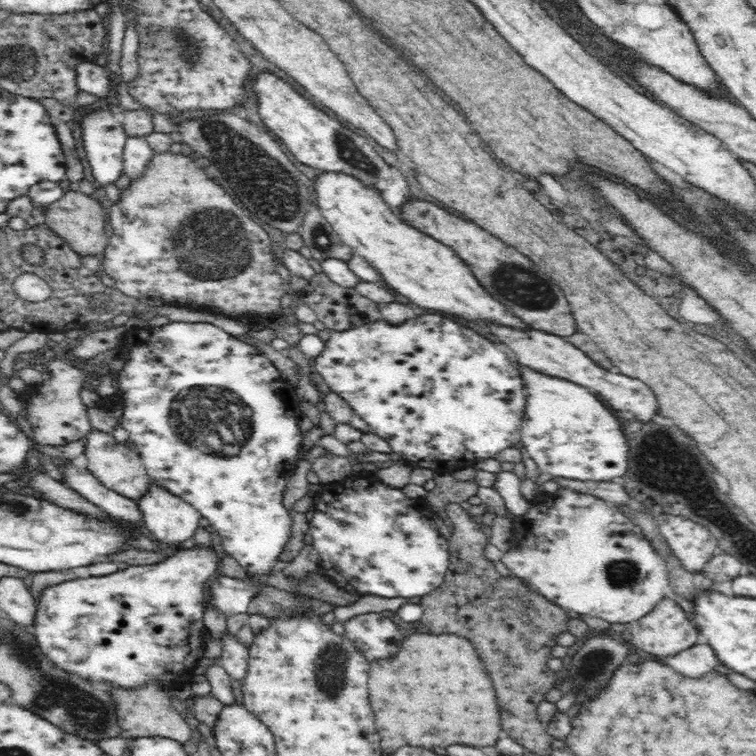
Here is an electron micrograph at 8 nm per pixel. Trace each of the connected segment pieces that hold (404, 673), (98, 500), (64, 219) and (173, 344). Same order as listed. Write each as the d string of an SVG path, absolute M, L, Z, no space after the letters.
M408 634L406 646L402 646L402 654L398 654L394 662L372 662L368 690L374 708L374 724L378 726L378 732L382 736L382 750L388 754L392 754L402 744L424 746L430 750L446 748L452 744L490 746L488 750L492 750L492 746L500 738L500 708L494 696L490 674L484 662L478 658L478 652L472 642L458 634Z
M66 468L66 480L70 488L76 490L76 494L86 498L94 506L100 506L100 510L104 510L106 514L112 514L114 520L118 518L118 520L126 520L132 524L136 524L138 520L144 522L136 500L130 500L106 488L92 472L80 472L78 468Z
M70 190L58 202L46 206L46 226L52 228L60 238L64 238L80 256L104 256L106 246L110 244L110 238L104 232L106 222L106 208L80 192Z
M168 322L164 326L124 328L118 352L118 358L124 360L124 368L116 378L116 388L124 396L120 402L120 428L128 432L126 444L136 450L152 482L166 486L170 494L178 494L178 498L200 510L216 532L224 536L224 556L232 556L248 574L278 574L284 566L284 548L290 542L294 520L278 492L284 492L286 478L292 476L300 462L300 444L304 444L294 416L300 414L300 408L290 398L294 390L284 384L286 380L282 380L282 374L264 352L214 324Z

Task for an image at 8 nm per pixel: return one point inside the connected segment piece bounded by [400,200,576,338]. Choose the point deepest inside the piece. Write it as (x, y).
(519, 284)

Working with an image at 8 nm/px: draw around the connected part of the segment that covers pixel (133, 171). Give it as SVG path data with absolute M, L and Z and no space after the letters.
M126 136L124 154L122 154L122 158L124 158L124 172L132 180L142 178L142 172L146 170L148 162L152 162L154 154L156 152L146 142L146 136Z

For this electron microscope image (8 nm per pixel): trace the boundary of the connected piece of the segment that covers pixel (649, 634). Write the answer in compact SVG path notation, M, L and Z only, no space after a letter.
M664 598L660 600L654 610L650 610L650 614L646 614L644 618L640 618L638 622L630 622L624 626L626 630L630 630L630 646L634 646L640 654L646 652L646 658L670 658L676 654L682 654L684 650L696 646L698 642L698 628L694 626L694 622L688 618L688 614L676 604L674 598Z

